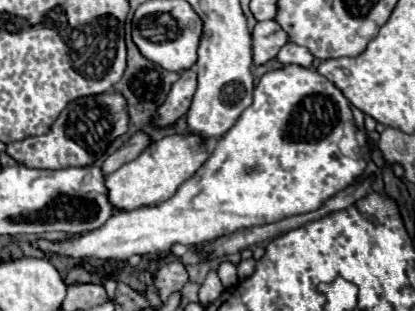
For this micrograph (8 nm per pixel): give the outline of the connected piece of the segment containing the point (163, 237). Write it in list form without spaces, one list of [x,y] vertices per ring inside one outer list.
[[[286,65],[282,69],[266,73],[254,89],[252,105],[238,117],[238,121],[220,137],[216,143],[216,151],[208,157],[208,161],[164,203],[152,207],[138,207],[132,211],[122,211],[114,215],[106,225],[84,233],[78,239],[52,243],[46,239],[32,241],[32,247],[48,253],[60,253],[74,259],[94,259],[108,261],[120,259],[128,261],[132,255],[150,255],[150,253],[166,253],[172,245],[200,245],[204,241],[212,241],[220,235],[234,233],[244,227],[268,225],[282,221],[292,215],[304,215],[322,207],[322,203],[334,197],[338,191],[346,189],[356,181],[368,161],[370,151],[364,145],[360,157],[346,157],[338,149],[338,141],[342,139],[344,123],[352,121],[350,103],[344,93],[326,77],[314,73],[314,69],[304,69],[298,65]]]

